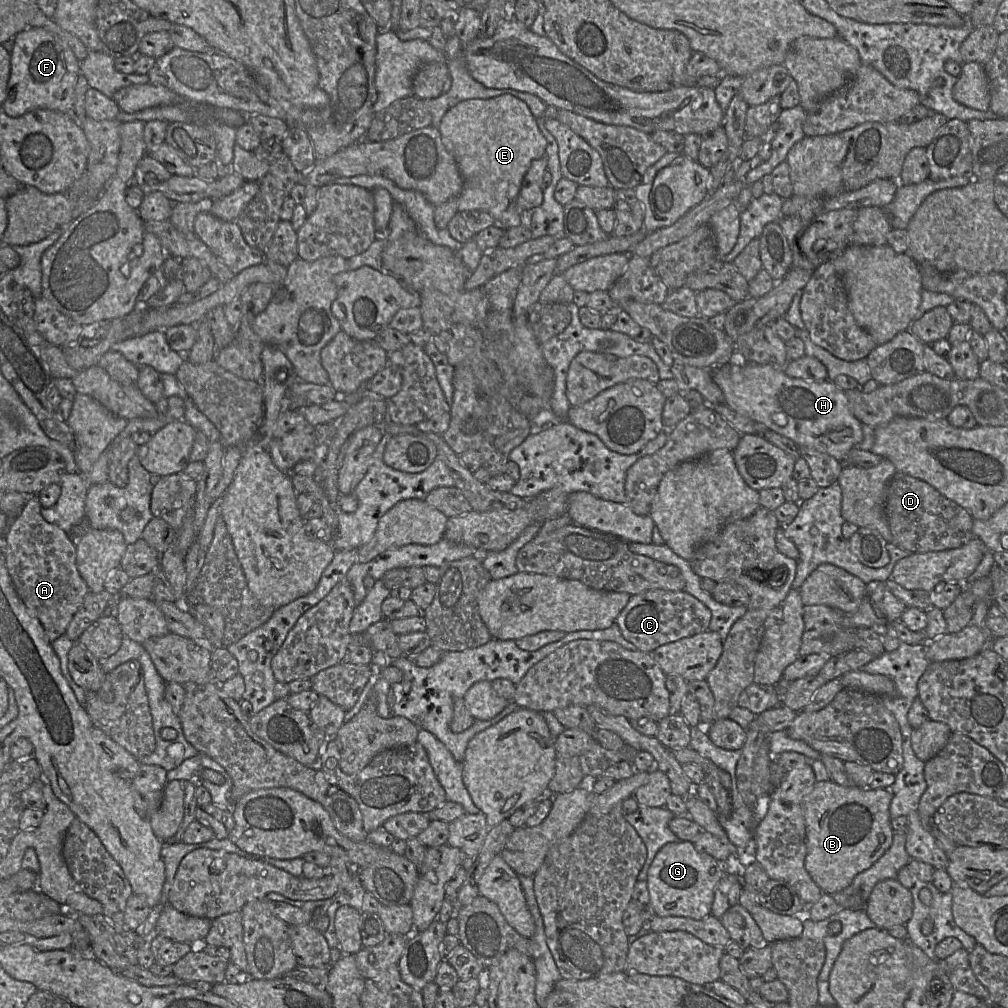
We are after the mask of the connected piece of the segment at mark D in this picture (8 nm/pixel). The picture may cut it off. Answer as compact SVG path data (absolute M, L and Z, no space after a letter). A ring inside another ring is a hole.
M896 472L886 493L884 511L893 544L911 553L957 549L973 539L971 514L923 480Z

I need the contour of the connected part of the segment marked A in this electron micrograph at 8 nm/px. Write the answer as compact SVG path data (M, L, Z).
M29 496L21 514L2 537L5 563L15 589L30 612L41 622L48 641L65 635L89 588L76 565L75 540L41 515L37 496Z

